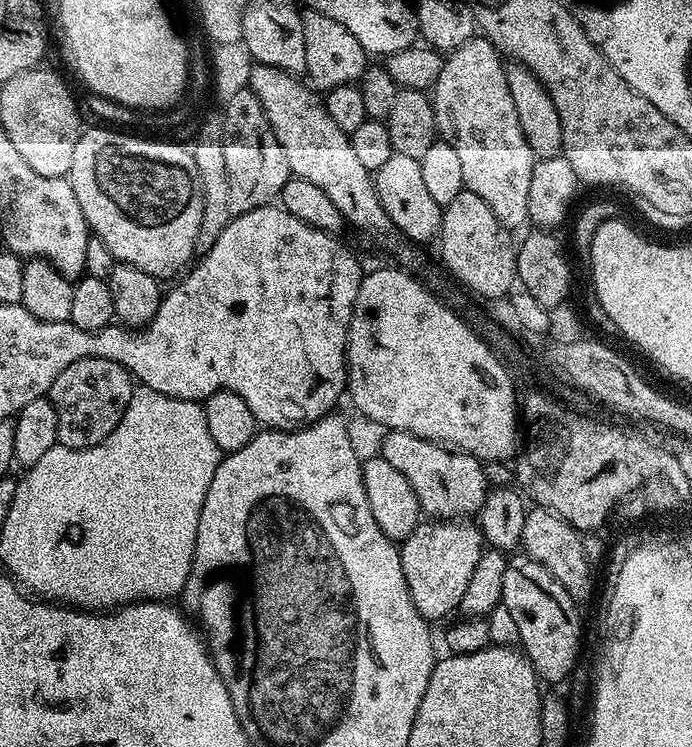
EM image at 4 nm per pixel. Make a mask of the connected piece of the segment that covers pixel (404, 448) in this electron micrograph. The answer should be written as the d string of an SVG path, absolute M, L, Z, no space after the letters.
M397 428L383 434L379 455L384 456L390 466L395 466L408 479L425 517L451 520L471 517L468 516L471 512L472 515L479 513L490 485L483 463L475 456Z

